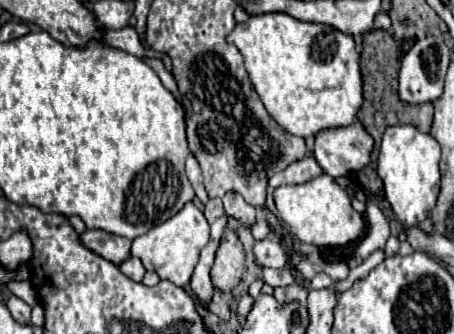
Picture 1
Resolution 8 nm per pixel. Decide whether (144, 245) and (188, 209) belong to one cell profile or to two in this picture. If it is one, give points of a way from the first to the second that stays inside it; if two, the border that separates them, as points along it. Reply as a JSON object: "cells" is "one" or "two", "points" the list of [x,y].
{"cells":"one","points":[[149,240],[159,232]]}

